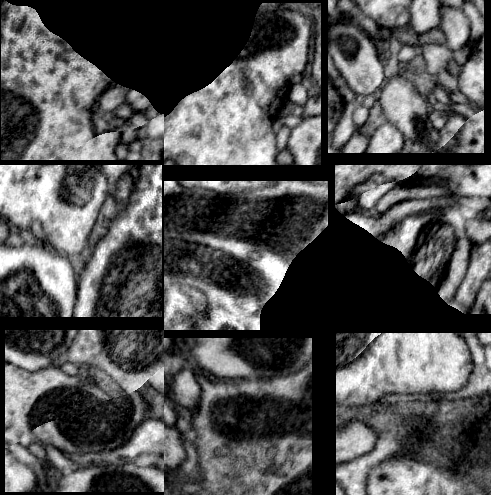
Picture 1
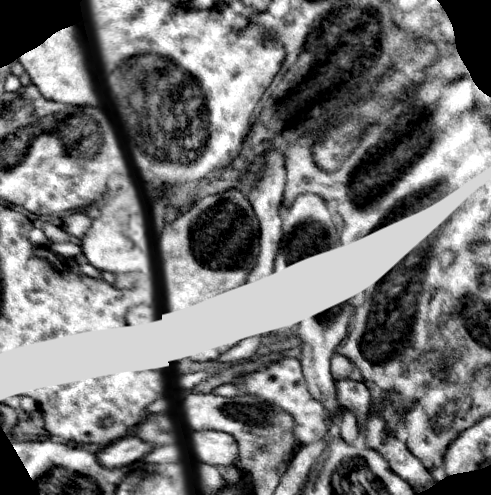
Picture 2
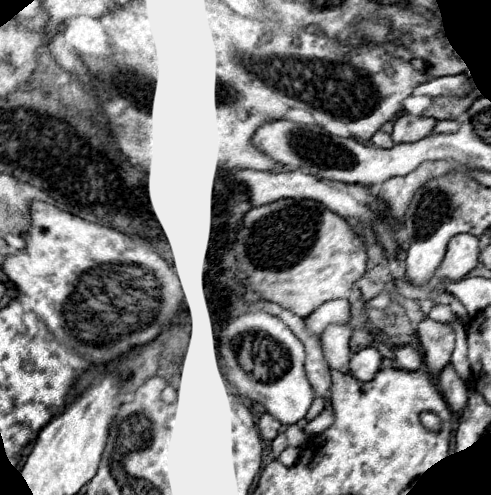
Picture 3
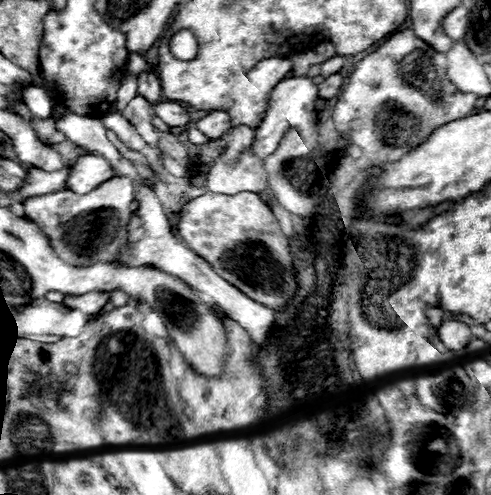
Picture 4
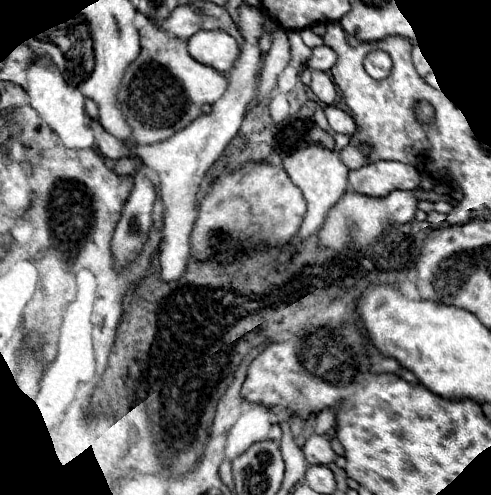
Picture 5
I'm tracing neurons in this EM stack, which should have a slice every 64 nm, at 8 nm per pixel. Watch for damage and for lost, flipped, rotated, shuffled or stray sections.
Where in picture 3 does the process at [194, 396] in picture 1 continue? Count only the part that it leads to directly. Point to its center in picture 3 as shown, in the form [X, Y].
[384, 140]

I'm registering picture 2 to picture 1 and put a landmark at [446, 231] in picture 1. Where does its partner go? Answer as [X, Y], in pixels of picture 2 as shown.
[345, 466]

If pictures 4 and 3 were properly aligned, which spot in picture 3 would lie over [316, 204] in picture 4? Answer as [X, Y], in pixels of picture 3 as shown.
[239, 338]

